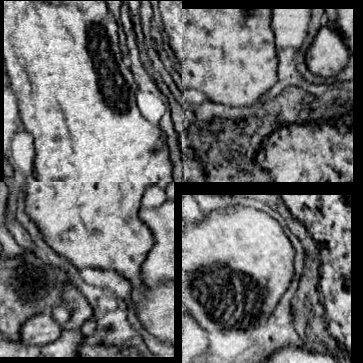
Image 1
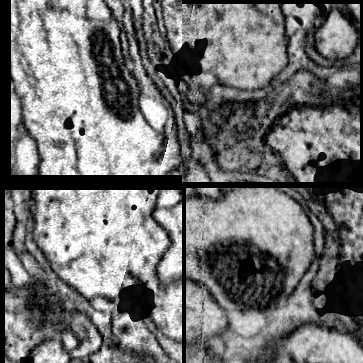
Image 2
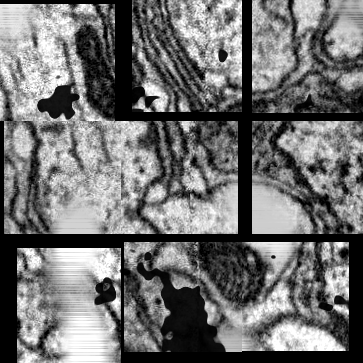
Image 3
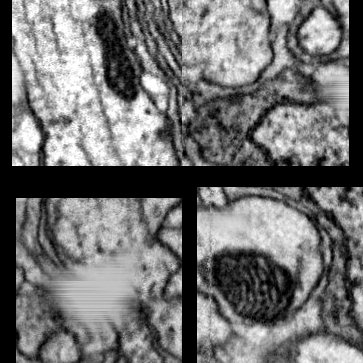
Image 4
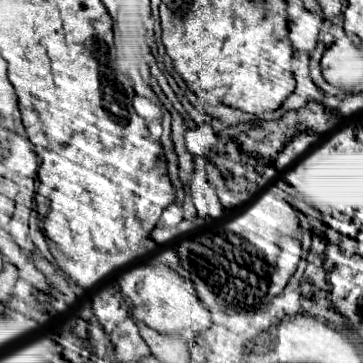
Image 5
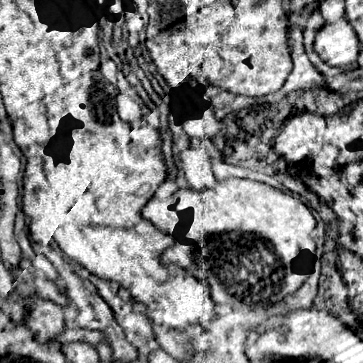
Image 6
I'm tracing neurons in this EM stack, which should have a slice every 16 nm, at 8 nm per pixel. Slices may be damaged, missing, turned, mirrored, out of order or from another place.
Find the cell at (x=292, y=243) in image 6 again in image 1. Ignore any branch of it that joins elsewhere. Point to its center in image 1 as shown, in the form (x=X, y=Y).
(x=229, y=273)

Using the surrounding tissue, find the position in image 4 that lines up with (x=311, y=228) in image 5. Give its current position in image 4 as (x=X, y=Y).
(x=332, y=242)

